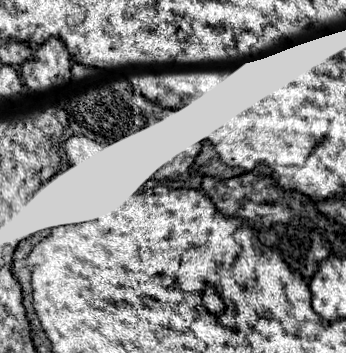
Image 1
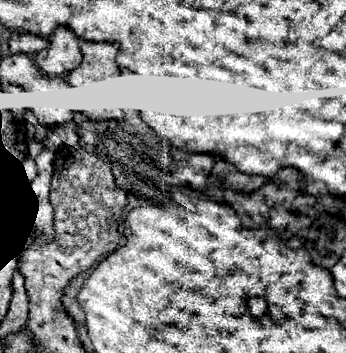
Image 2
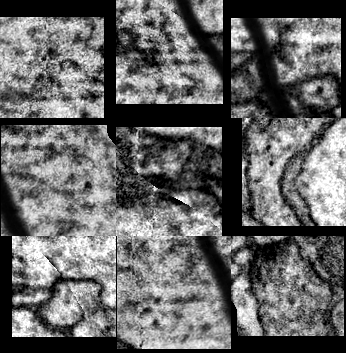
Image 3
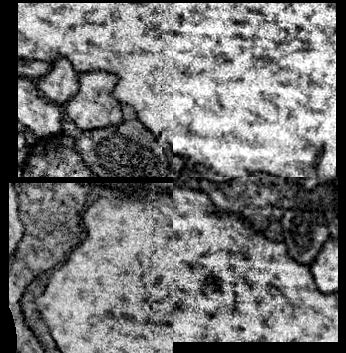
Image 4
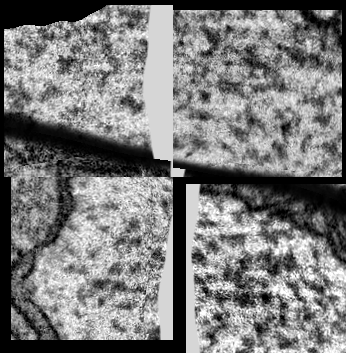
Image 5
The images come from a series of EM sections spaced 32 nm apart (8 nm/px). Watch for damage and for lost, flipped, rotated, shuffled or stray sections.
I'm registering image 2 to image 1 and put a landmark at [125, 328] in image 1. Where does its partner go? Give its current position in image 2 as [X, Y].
[176, 352]

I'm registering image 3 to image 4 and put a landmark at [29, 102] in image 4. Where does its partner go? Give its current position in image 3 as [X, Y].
[34, 331]

